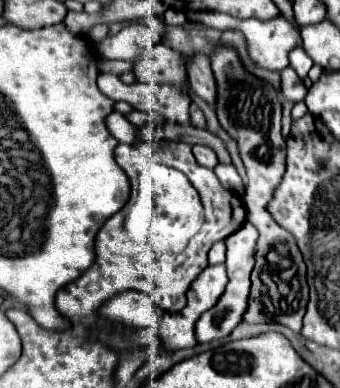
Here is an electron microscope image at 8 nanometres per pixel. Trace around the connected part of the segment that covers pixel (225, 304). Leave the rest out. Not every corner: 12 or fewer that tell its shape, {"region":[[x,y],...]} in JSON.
{"region":[[257,229],[225,239],[229,283],[197,321],[197,341],[227,337],[243,319]]}

